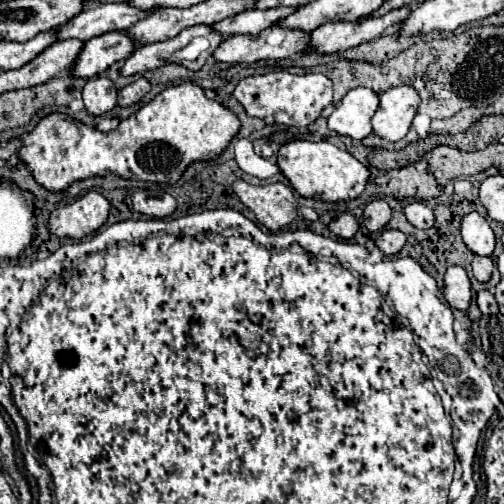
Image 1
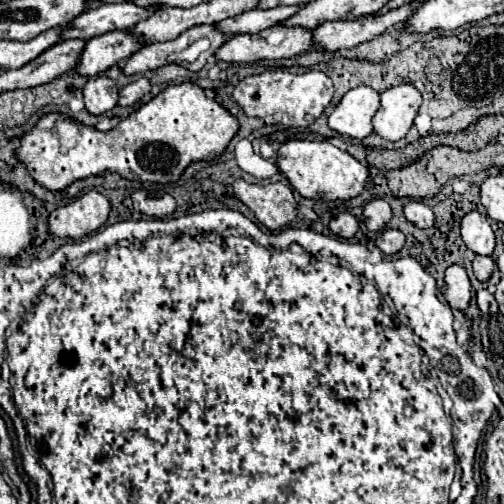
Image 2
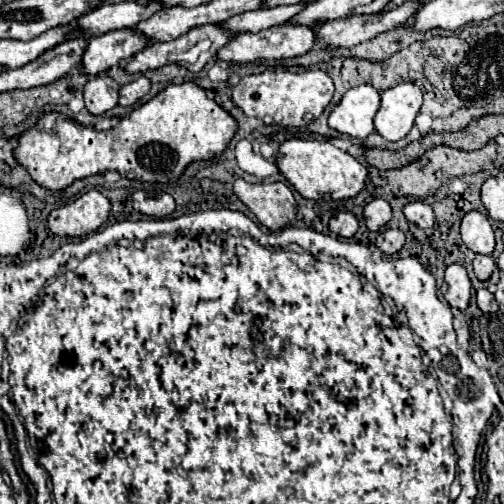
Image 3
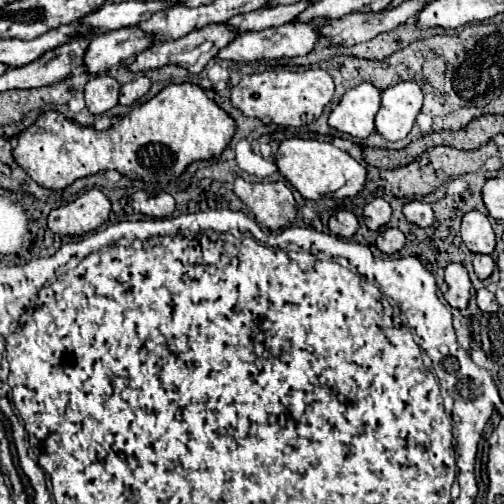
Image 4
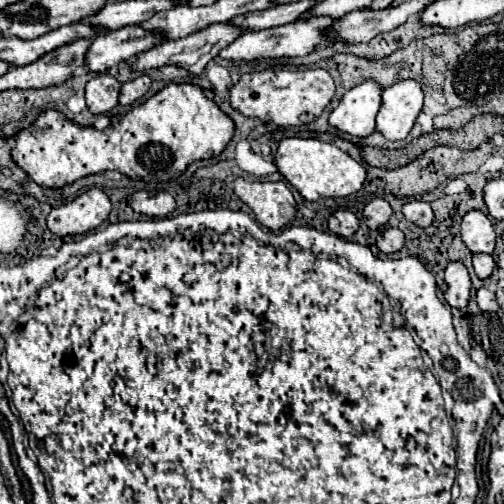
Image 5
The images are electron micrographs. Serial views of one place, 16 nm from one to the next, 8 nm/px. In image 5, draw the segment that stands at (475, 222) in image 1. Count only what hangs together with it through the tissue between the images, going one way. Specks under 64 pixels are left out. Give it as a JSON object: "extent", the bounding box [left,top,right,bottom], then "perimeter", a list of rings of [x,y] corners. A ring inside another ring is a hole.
{"extent":[462,210,496,254],"perimeter":[[[472,210],[462,218],[462,240],[472,252],[492,254],[494,238],[496,234],[486,214]]]}

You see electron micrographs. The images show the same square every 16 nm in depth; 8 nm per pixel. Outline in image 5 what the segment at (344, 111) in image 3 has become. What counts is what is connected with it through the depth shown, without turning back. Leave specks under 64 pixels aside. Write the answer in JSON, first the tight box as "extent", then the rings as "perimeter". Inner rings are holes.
{"extent":[330,80,380,138],"perimeter":[[[366,80],[348,90],[340,104],[330,112],[330,126],[350,136],[366,138],[376,130],[376,112],[380,110],[380,86]]]}

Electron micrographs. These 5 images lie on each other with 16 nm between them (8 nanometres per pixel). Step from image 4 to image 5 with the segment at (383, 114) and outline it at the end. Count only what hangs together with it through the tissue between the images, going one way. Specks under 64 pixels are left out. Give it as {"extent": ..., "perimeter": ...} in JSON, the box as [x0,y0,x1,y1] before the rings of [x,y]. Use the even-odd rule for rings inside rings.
{"extent":[376,80,424,140],"perimeter":[[[402,80],[382,90],[382,108],[376,116],[376,130],[388,140],[404,140],[412,130],[424,102],[420,82]]]}

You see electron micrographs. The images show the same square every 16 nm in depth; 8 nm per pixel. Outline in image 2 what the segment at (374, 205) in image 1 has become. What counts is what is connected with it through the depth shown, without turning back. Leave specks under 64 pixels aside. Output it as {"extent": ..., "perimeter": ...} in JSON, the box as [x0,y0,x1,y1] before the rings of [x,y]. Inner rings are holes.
{"extent":[364,200,392,232],"perimeter":[[[372,200],[364,208],[364,224],[372,232],[382,230],[390,222],[390,218],[392,218],[392,210],[384,200]]]}

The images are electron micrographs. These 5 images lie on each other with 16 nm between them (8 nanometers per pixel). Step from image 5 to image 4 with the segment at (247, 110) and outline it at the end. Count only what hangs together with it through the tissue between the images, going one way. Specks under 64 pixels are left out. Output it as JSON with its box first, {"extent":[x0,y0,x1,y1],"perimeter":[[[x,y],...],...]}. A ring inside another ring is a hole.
{"extent":[232,70,334,126],"perimeter":[[[264,70],[260,74],[246,74],[232,88],[232,104],[244,112],[244,116],[254,116],[260,120],[270,120],[280,126],[306,126],[314,122],[322,110],[330,104],[334,94],[334,82],[326,70]]]}

